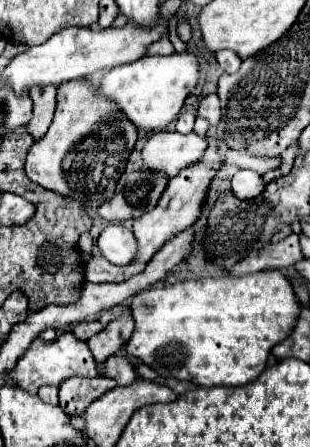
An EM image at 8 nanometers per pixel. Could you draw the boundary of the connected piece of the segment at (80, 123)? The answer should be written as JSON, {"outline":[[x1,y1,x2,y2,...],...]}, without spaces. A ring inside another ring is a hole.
{"outline":[[72,81,72,85,58,89,54,121,48,133,28,151,26,175,44,189,70,199,106,201,114,195,134,143,136,127,116,113,116,105,96,97,90,81]]}

